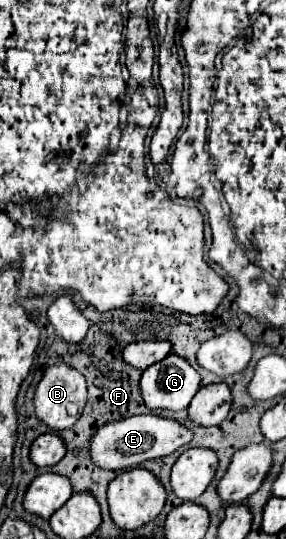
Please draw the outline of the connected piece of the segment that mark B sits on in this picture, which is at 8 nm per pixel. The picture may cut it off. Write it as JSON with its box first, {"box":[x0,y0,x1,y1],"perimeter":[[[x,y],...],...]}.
{"box":[33,365,87,431],"perimeter":[[[53,365],[47,367],[43,371],[41,381],[37,383],[35,395],[33,395],[33,405],[35,405],[35,417],[49,427],[51,431],[63,431],[63,429],[71,429],[75,425],[75,421],[79,419],[83,405],[87,399],[87,385],[85,385],[85,377],[77,371],[71,369],[67,365]]]}

